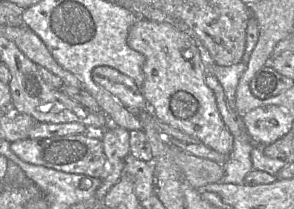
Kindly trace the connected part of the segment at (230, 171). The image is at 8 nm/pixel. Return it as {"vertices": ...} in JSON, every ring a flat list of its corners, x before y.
{"vertices":[[234,137,233,148,223,163,224,176,220,182,243,184,247,174,253,170,251,151,256,144,246,137]]}

